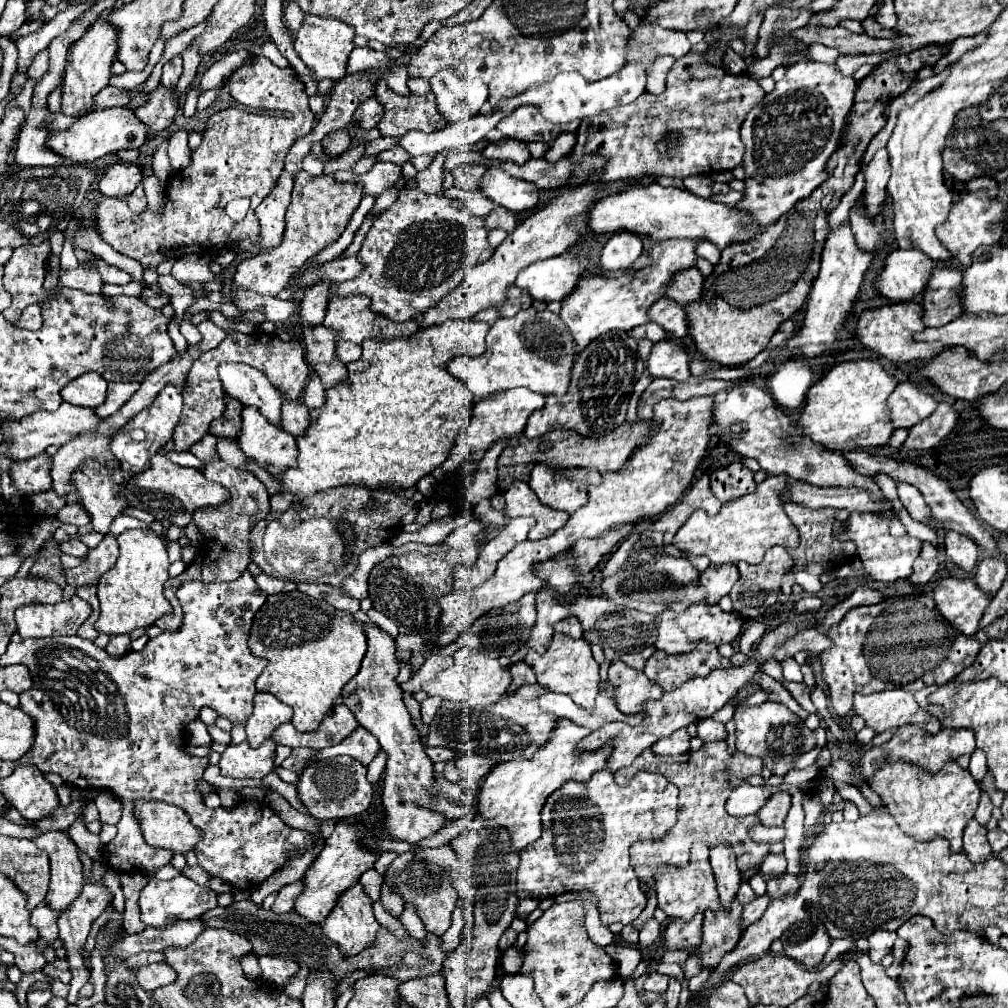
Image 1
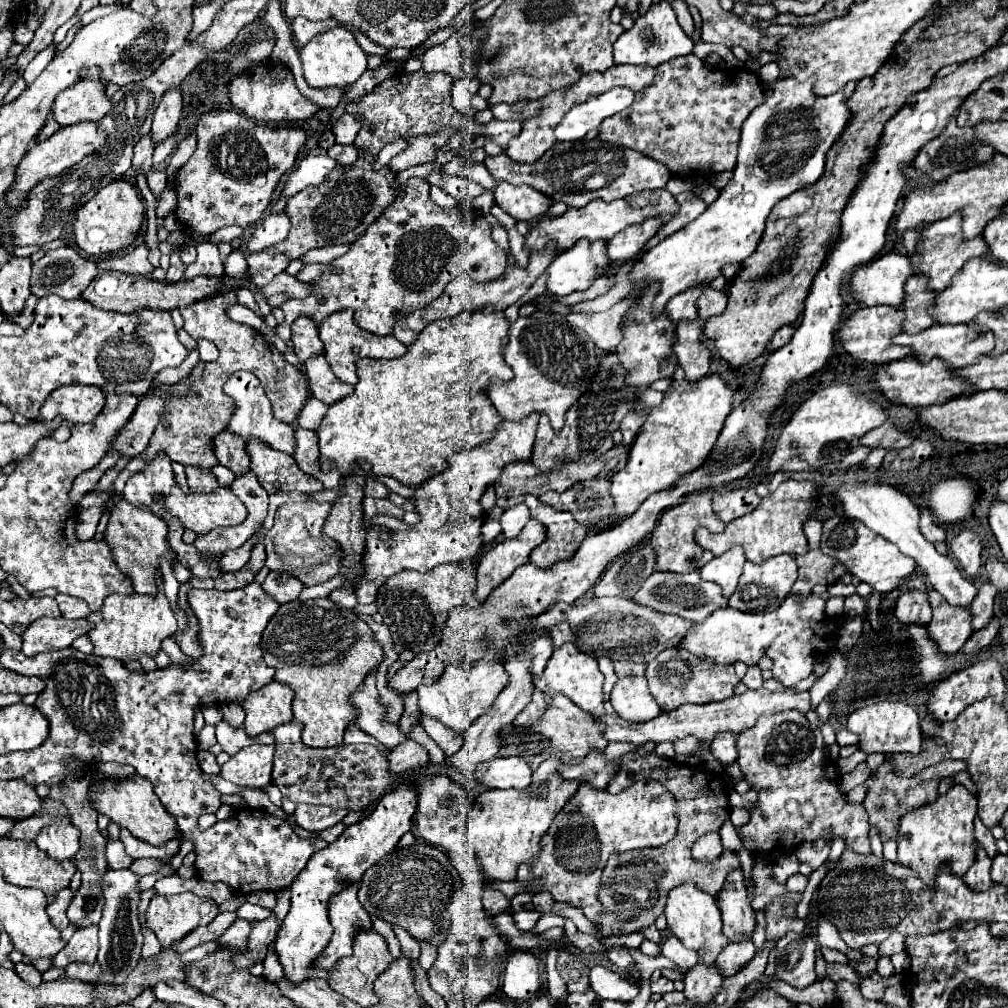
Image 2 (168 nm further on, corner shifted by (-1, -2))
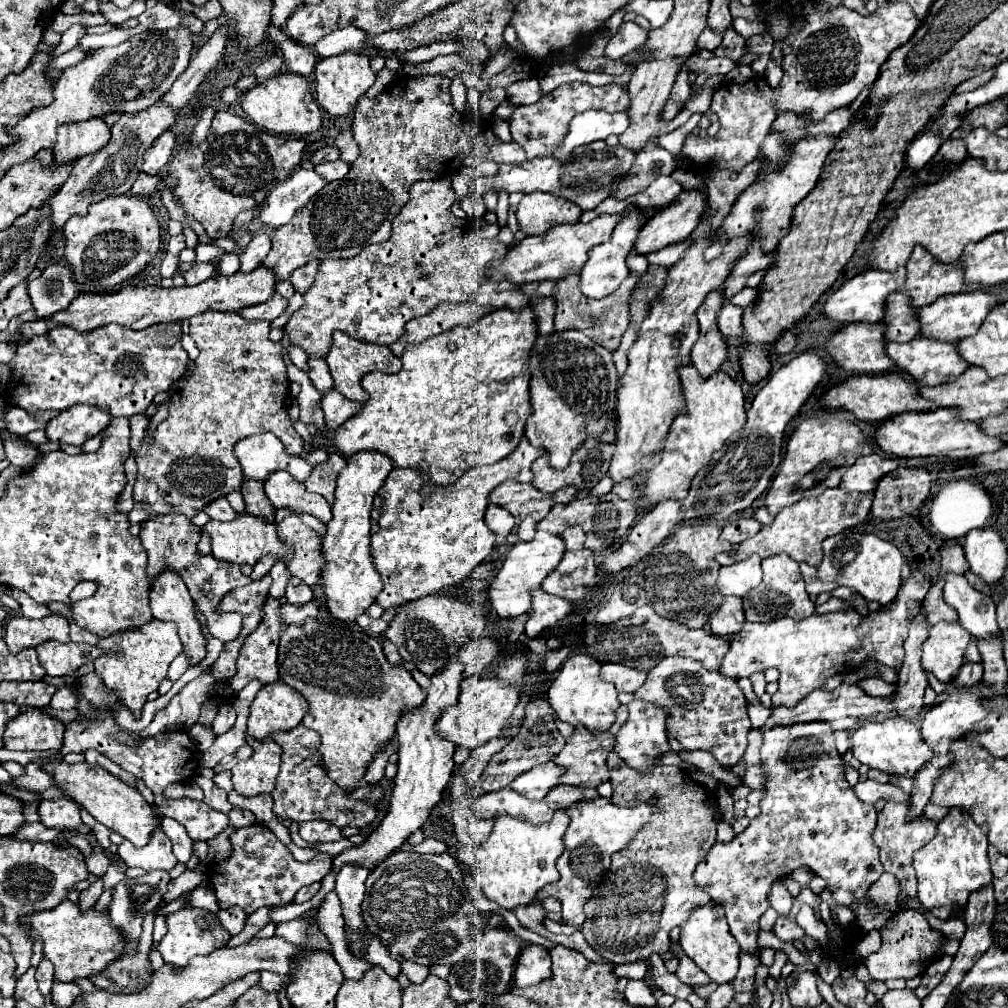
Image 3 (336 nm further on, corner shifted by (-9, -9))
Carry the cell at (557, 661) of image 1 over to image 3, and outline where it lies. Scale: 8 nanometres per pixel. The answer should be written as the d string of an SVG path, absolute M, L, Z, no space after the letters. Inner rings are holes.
M585 654L571 656L563 662L555 682L547 692L547 700L561 722L567 722L571 726L585 726L589 732L605 732L611 728L611 724L615 722L615 710L619 708L619 700L615 686L601 680L599 668L601 664Z

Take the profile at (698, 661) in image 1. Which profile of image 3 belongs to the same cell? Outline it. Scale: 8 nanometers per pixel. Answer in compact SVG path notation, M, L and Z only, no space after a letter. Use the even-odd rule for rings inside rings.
M673 656L659 662L655 670L647 674L647 680L639 690L635 692L635 698L653 702L659 708L665 708L669 718L675 718L675 724L667 724L667 730L687 750L711 752L723 766L733 766L745 754L751 722L737 679L727 678L719 672L709 672L697 660Z

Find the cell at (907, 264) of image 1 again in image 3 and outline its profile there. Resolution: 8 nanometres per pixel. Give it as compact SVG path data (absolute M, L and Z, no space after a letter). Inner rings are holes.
M897 268L895 272L883 272L883 270L865 270L851 280L847 280L837 292L833 292L825 306L821 308L821 314L829 318L833 324L849 324L849 322L881 322L885 312L885 298L903 286L905 280L905 268Z

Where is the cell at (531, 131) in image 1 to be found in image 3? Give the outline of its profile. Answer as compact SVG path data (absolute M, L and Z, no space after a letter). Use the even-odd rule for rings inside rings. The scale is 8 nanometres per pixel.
M443 74L403 76L385 88L385 92L381 92L377 98L359 100L353 112L353 136L361 148L359 158L351 164L345 178L329 182L303 208L295 210L289 224L271 232L271 252L263 264L271 268L279 280L287 280L295 268L301 268L311 260L353 258L363 250L363 244L369 246L389 240L391 222L403 204L407 204L409 188L419 180L435 180L439 176L447 178L457 170L457 166L475 168L483 160L493 160L497 164L521 164L525 160L525 152L519 148L519 144L501 142L485 124L465 122L451 104L449 84L451 80Z

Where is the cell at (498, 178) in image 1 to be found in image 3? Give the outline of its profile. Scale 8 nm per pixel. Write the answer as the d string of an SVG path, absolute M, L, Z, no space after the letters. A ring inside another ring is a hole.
M545 192L525 194L517 206L519 230L525 236L543 236L559 224L575 224L581 214L577 204Z

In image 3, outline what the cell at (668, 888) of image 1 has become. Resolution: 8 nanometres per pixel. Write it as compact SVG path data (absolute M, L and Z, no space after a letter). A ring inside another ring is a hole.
M711 902L707 906L703 906L703 908L697 908L697 912L691 914L687 924L683 924L681 948L713 982L725 984L725 982L731 982L735 978L737 968L739 968L741 948L739 948L737 940L729 932L729 924L725 920L723 906Z

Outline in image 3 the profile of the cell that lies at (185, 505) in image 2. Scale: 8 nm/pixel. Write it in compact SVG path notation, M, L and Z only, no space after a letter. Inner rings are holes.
M241 514L239 520L233 522L217 522L211 520L203 532L207 532L213 540L213 556L217 560L225 560L225 562L233 562L233 564L249 564L255 566L263 556L271 556L273 560L291 560L293 552L279 540L277 530L273 524L265 524L263 520L249 516L249 514Z

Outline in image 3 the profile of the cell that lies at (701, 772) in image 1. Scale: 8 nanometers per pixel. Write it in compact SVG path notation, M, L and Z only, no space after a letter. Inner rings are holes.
M615 752L607 758L611 784L613 784L613 798L611 802L617 806L635 806L635 804L653 804L657 810L653 812L651 820L635 834L635 838L611 856L611 874L605 876L603 884L597 884L591 900L583 906L587 918L581 926L581 932L587 944L607 962L613 964L629 964L637 960L647 960L653 952L665 954L669 950L671 938L669 932L675 926L683 926L689 920L689 914L711 902L707 892L703 892L697 884L693 884L693 870L705 858L705 852L715 844L715 828L721 822L721 812L717 804L717 796L713 796L707 788L697 784L685 772L675 772L665 776L665 766L655 768L651 774L637 776L631 772L623 760Z

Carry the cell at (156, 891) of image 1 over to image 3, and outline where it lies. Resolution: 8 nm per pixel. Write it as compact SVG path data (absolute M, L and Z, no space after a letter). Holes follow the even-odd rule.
M191 906L169 914L167 916L167 926L169 926L169 932L161 940L159 952L161 952L163 960L169 966L173 966L173 968L185 968L189 958L193 958L193 956L207 956L213 950L227 946L227 942L231 938L231 934L219 924L219 918L213 912L197 910L197 908L191 908Z

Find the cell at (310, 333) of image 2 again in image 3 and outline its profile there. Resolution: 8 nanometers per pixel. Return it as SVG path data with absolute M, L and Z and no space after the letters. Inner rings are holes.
M311 356L309 358L309 372L307 372L307 376L311 378L311 382L313 382L313 386L317 388L319 394L327 394L333 388L333 380L331 380L331 374L329 374L325 358Z

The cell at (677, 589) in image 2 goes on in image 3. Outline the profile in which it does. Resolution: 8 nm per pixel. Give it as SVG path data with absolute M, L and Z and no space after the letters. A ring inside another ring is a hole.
M729 596L723 606L711 616L709 620L709 630L713 630L719 636L729 636L733 632L741 632L745 624L745 612L741 598Z

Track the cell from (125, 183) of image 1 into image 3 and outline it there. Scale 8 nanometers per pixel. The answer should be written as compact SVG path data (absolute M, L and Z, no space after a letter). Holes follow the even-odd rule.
M111 196L93 204L87 216L75 216L65 224L63 238L65 238L65 262L73 270L73 280L89 292L111 292L115 286L121 286L127 280L135 278L139 272L147 268L147 264L155 258L161 246L161 230L153 210L147 206L147 202L135 196Z

